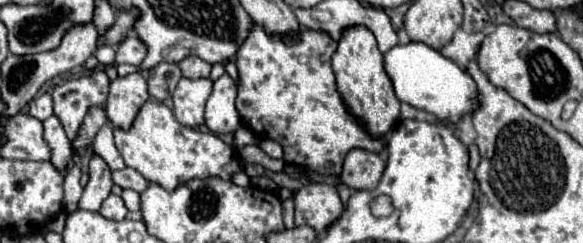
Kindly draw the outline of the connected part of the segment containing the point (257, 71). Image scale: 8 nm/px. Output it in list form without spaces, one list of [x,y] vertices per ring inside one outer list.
[[[255,26],[253,34],[249,34],[249,38],[241,44],[241,50],[235,58],[239,70],[237,110],[241,114],[241,122],[259,138],[271,138],[275,142],[281,142],[285,162],[301,166],[321,176],[339,176],[343,158],[349,150],[363,148],[379,154],[385,142],[383,136],[371,136],[345,106],[333,78],[331,56],[333,40],[327,34],[315,30],[299,30],[299,42],[283,44],[281,36],[267,36],[261,26]]]

